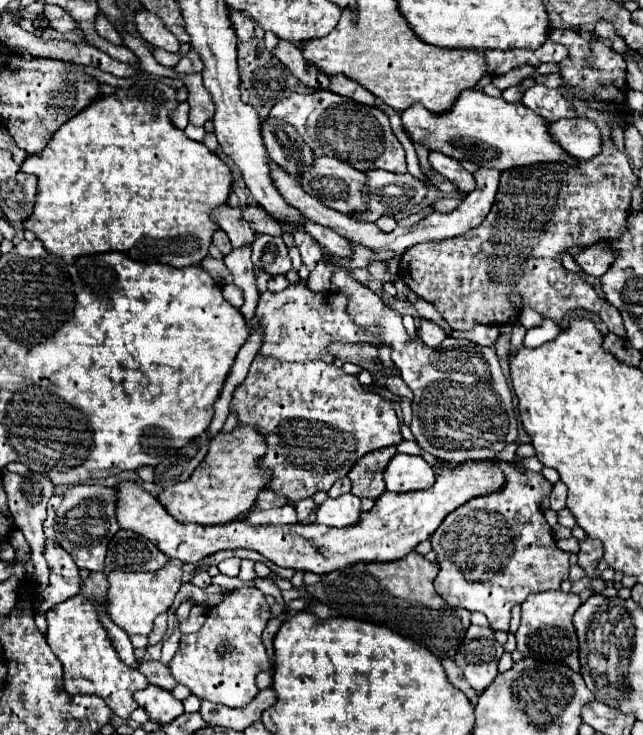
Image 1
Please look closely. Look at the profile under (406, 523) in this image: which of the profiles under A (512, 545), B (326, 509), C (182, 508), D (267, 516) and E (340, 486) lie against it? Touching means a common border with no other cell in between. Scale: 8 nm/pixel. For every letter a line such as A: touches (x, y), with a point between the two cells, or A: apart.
A: touches (474, 497)
B: touches (337, 527)
C: touches (189, 522)
D: touches (269, 524)
E: apart

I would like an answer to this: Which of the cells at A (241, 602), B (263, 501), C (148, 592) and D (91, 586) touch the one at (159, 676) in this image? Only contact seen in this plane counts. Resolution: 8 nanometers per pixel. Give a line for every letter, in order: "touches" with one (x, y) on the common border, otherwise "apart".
A: touches (172, 674)
B: apart
C: apart
D: touches (144, 676)

